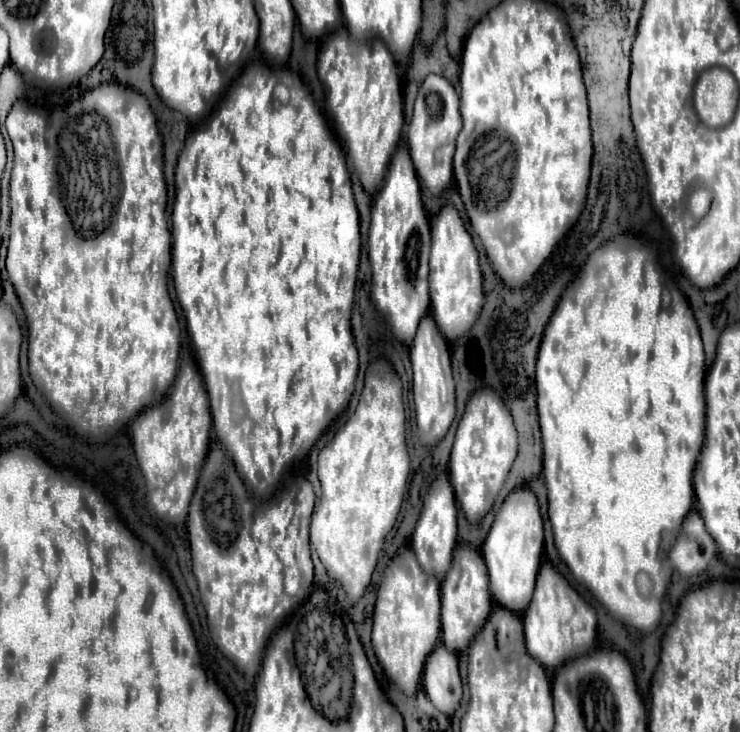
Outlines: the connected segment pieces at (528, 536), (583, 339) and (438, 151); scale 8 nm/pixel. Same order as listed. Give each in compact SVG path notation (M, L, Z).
M520 487L506 497L482 545L482 557L490 577L490 595L496 605L506 605L506 609L518 615L526 611L542 563L542 545L544 545L544 531L536 495L530 489Z
M618 235L596 249L586 261L584 269L564 291L558 307L554 309L546 333L542 337L542 345L536 361L536 405L540 417L542 431L542 451L544 451L544 481L546 481L548 496L548 518L554 529L554 543L560 559L568 565L574 579L586 587L600 605L606 607L608 615L614 621L620 621L626 627L648 633L656 629L662 617L662 601L670 587L672 569L668 565L670 545L678 539L682 529L682 521L686 513L692 509L694 489L692 489L692 473L698 463L698 453L704 445L704 347L702 337L696 325L696 319L688 307L688 301L682 293L672 289L672 305L664 301L664 275L656 261L654 245Z
M428 75L420 85L414 105L412 143L410 143L410 127L408 127L408 153L412 157L422 190L428 190L432 195L442 195L450 187L452 157L460 129L462 129L462 117L458 111L458 93L442 75Z

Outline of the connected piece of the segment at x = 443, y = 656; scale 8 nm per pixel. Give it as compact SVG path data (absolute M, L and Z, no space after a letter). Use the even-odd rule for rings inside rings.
M442 643L430 653L424 669L424 691L430 697L432 705L446 713L454 715L462 701L462 681L458 675L458 657L450 653Z

